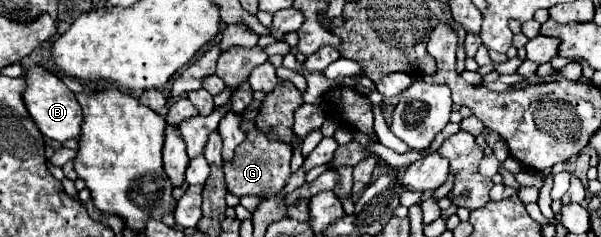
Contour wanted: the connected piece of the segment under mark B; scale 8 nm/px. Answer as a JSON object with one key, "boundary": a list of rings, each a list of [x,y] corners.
{"boundary":[[[42,66],[28,68],[24,72],[24,80],[26,80],[26,86],[22,90],[22,100],[24,100],[24,106],[30,112],[32,120],[36,122],[38,130],[56,142],[66,142],[70,138],[78,138],[80,126],[82,126],[82,108],[80,108],[74,92],[68,90],[68,86],[58,76],[44,70]]]}

